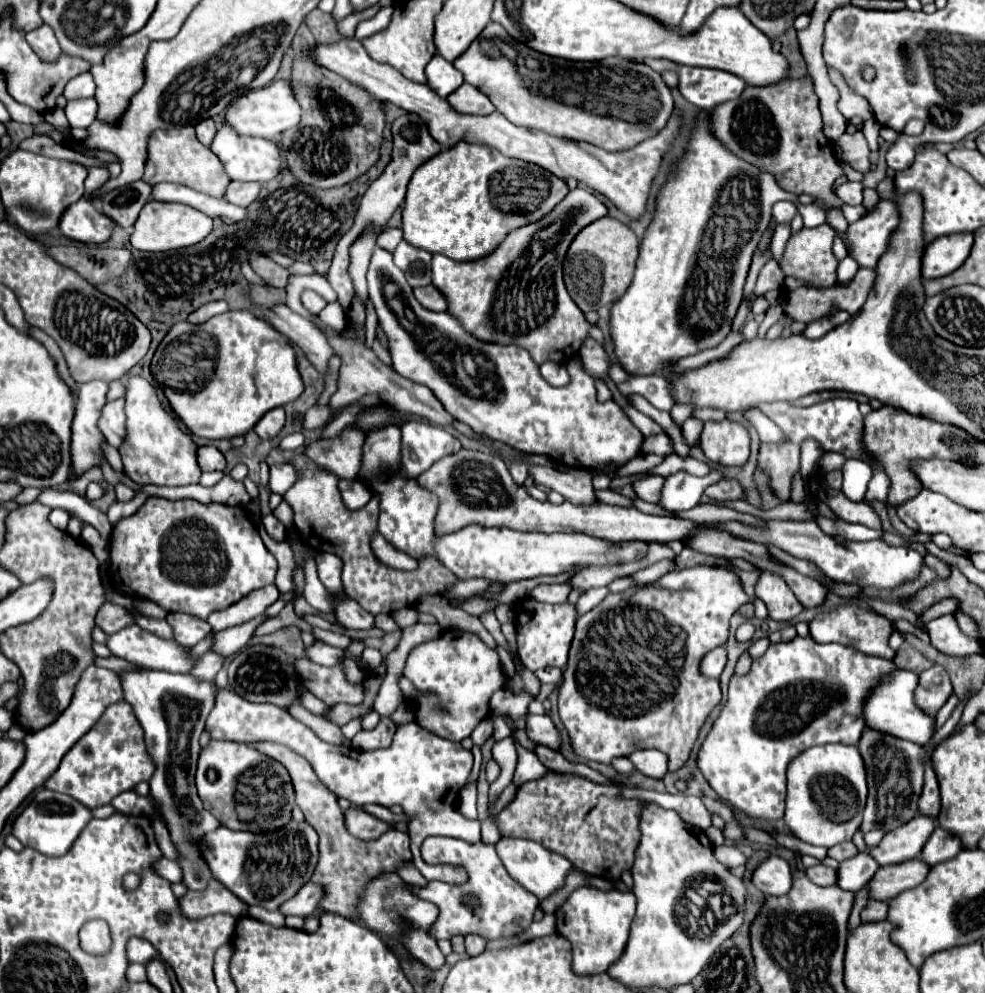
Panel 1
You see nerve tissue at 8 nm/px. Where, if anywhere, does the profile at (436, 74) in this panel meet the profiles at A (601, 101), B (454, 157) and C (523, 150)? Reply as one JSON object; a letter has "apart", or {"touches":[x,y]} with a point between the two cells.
{"A":{"touches":[458,70]},"B":"apart","C":{"touches":[435,92]}}

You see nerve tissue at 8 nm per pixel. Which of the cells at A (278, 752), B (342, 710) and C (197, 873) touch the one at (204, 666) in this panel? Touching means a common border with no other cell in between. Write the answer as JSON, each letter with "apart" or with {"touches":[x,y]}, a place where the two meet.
{"A":"apart","B":"apart","C":{"touches":[200,679]}}

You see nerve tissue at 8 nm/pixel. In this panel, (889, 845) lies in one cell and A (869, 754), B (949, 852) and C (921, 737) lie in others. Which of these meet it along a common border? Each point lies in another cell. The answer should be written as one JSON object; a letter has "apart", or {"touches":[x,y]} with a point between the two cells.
{"A":{"touches":[901,824]},"B":{"touches":[926,841]},"C":"apart"}

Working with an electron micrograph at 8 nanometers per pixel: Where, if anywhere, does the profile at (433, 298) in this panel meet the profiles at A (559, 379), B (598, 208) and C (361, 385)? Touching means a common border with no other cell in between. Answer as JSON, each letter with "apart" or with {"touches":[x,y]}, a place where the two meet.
{"A":"apart","B":{"touches":[442,294]},"C":"apart"}

